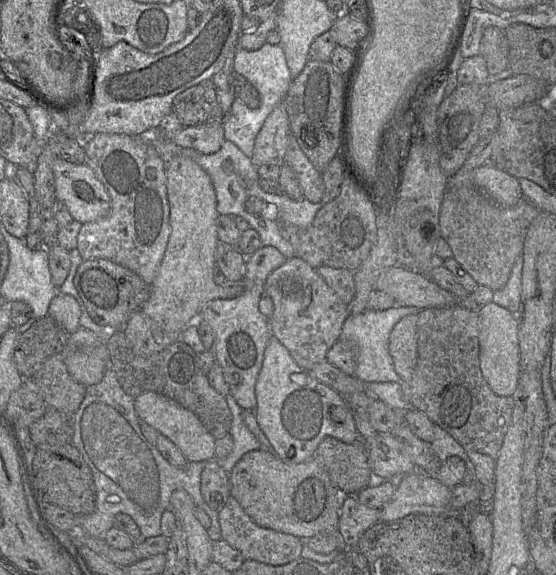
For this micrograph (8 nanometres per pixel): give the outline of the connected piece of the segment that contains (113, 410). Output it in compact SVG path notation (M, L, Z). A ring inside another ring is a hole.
M110 367L99 383L86 387L85 397L72 418L74 433L71 445L80 452L89 466L95 486L96 500L93 512L77 516L77 526L87 536L104 539L107 531L113 527L115 516L119 513L132 518L140 530L142 539L158 536L161 534L161 516L170 508L172 493L183 490L190 495L195 506L199 506L209 516L210 526L207 529L207 535L211 541L215 542L221 538L220 527L217 525L219 523L217 513L206 504L201 494L200 481L205 462L187 462L183 467L171 465L141 433L139 419L134 410L134 397L122 390L115 372Z

